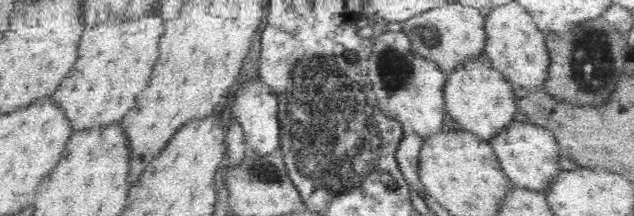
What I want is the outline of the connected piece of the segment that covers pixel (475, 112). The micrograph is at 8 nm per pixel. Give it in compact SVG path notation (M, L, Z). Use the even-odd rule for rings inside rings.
M484 54L472 65L463 65L457 72L451 73L444 88L445 108L461 130L468 131L478 138L492 142L494 136L510 128L516 122L516 116L521 113L518 107L517 94L514 85L506 80L498 70L491 68L490 61Z

